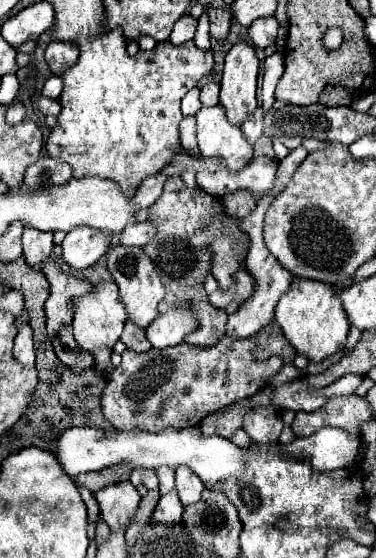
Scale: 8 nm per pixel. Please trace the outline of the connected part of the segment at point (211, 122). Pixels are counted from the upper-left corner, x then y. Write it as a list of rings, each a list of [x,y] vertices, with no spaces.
[[[220,104],[212,108],[200,108],[198,114],[198,150],[204,158],[224,158],[230,162],[230,170],[238,172],[252,160],[252,146],[246,142],[240,126],[232,126],[224,114],[224,108]]]

